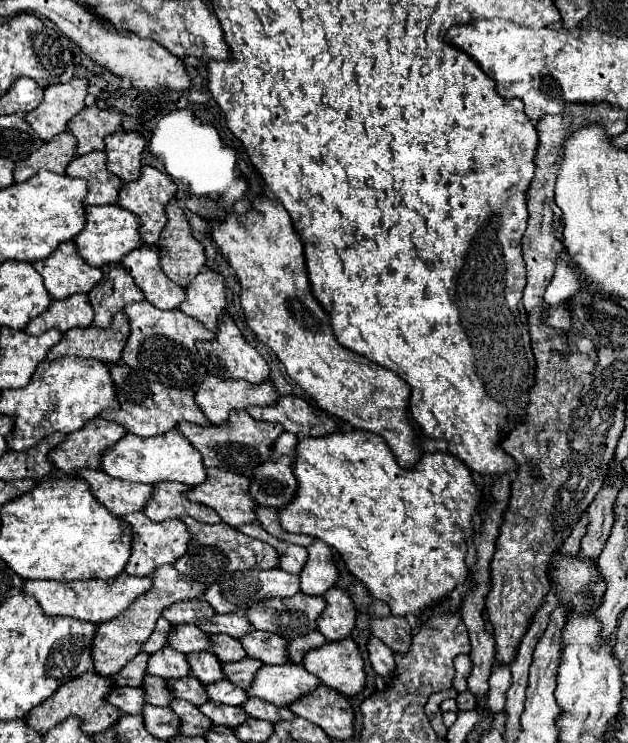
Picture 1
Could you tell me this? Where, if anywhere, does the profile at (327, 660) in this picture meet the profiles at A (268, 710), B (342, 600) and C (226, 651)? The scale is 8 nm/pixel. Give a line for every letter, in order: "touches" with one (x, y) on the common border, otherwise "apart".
A: apart
B: touches (336, 640)
C: apart

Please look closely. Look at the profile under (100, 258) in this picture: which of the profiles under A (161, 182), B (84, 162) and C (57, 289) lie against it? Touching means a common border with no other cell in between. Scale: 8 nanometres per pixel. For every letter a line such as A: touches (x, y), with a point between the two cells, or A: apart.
A: touches (133, 215)
B: touches (100, 204)
C: touches (82, 257)

